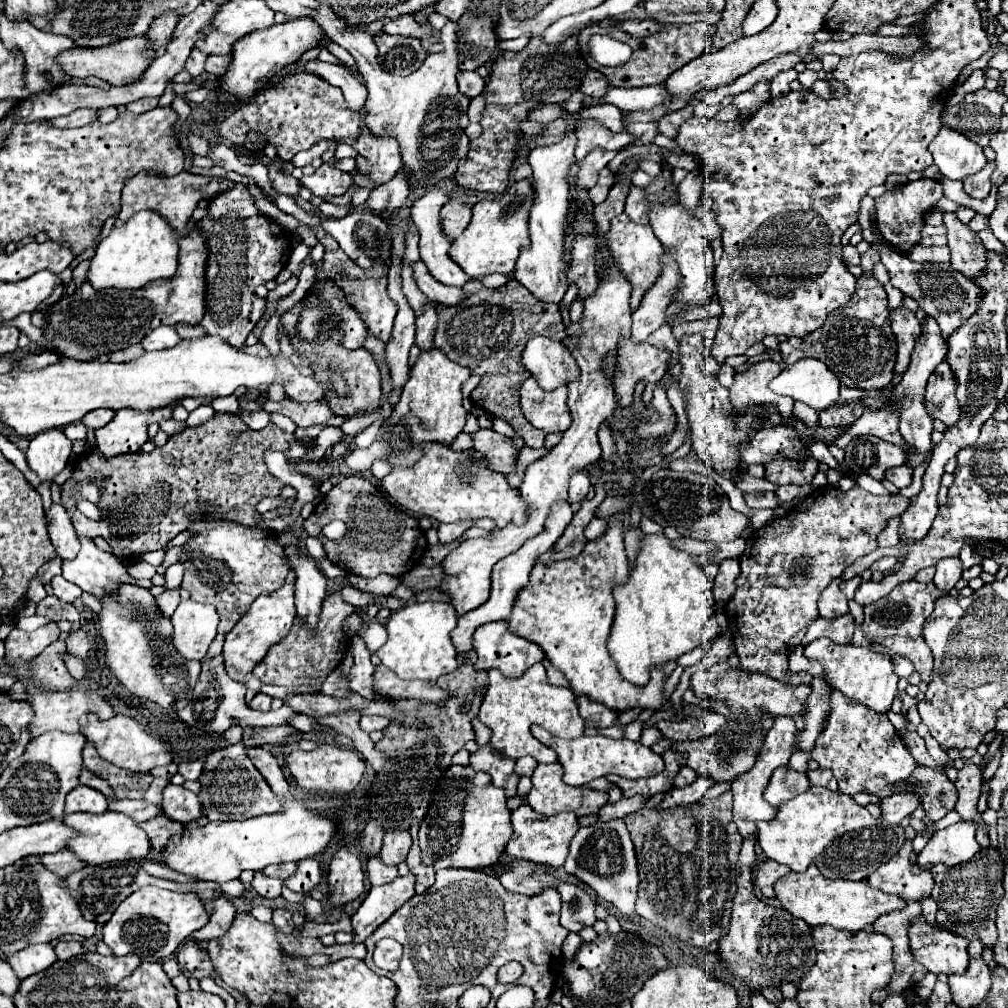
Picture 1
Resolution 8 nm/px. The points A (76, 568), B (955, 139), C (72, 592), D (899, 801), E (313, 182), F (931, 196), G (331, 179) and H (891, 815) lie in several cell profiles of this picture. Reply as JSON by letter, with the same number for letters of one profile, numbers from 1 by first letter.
{"A":1,"B":2,"C":3,"D":4,"E":5,"F":6,"G":5,"H":4}

